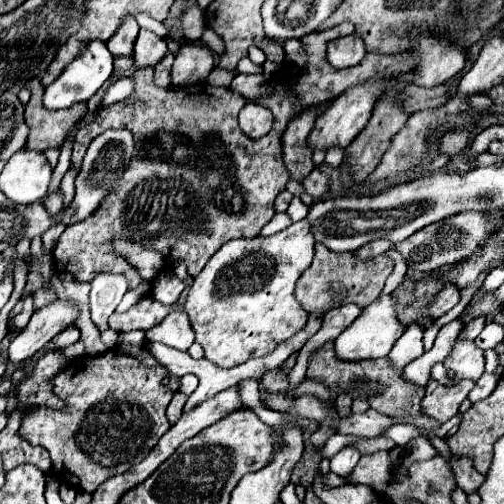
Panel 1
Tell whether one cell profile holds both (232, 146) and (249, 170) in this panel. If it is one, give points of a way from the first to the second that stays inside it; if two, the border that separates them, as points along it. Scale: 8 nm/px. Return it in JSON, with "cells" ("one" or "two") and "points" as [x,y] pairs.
{"cells":"one","points":[[244,173]]}

